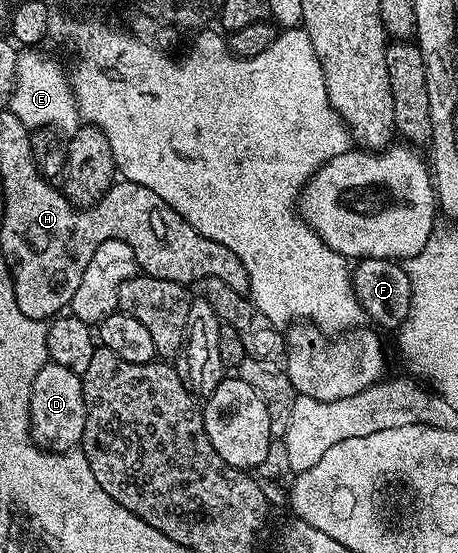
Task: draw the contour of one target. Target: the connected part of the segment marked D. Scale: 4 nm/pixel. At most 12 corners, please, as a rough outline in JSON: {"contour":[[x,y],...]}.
{"contour":[[49,363],[29,395],[31,438],[51,453],[80,444],[82,376]]}

